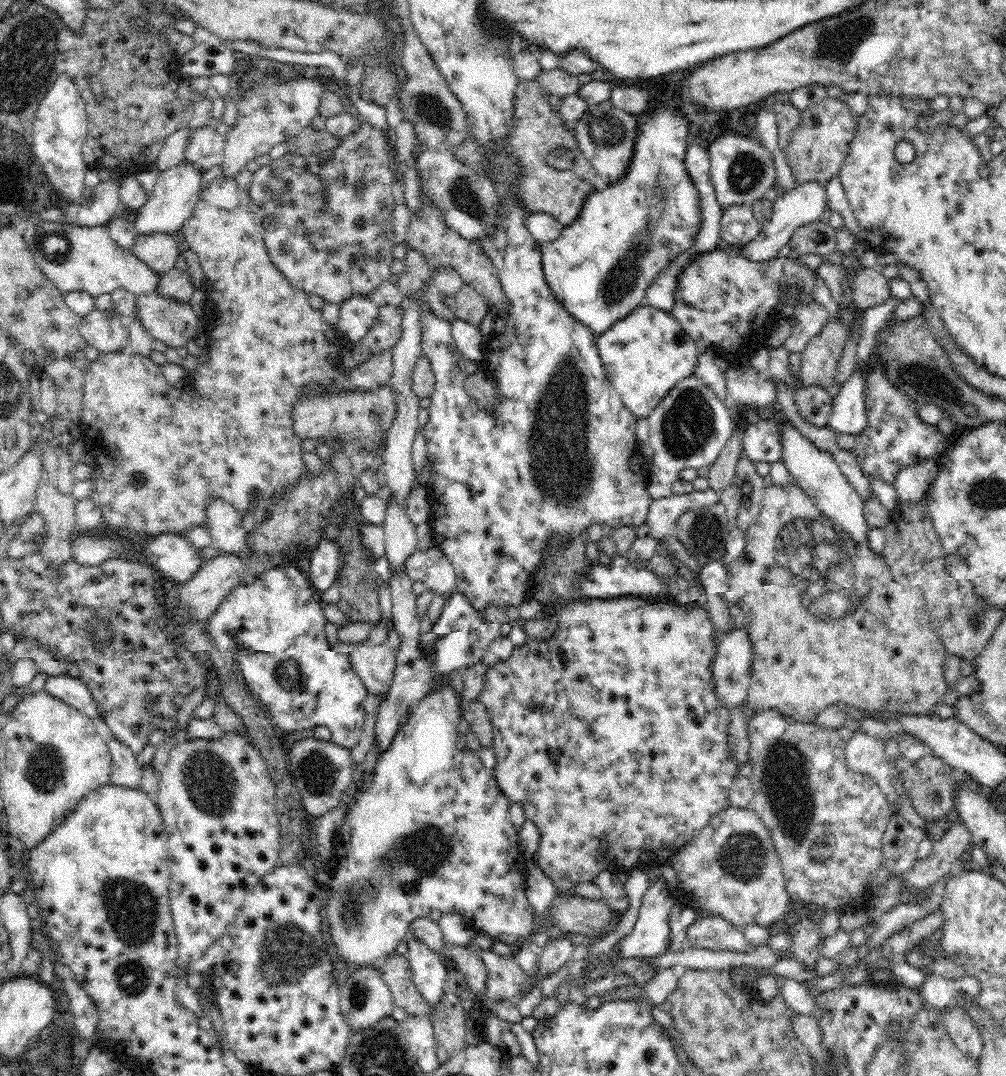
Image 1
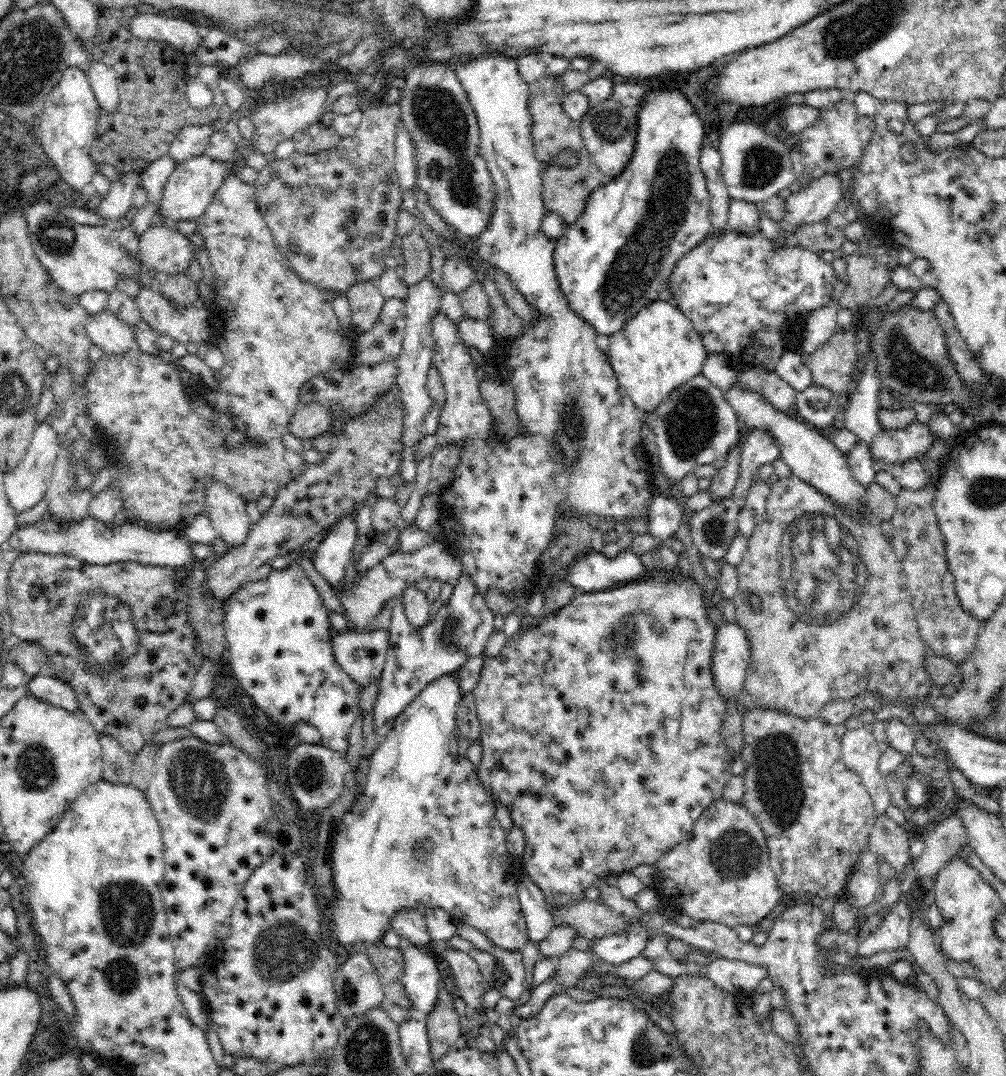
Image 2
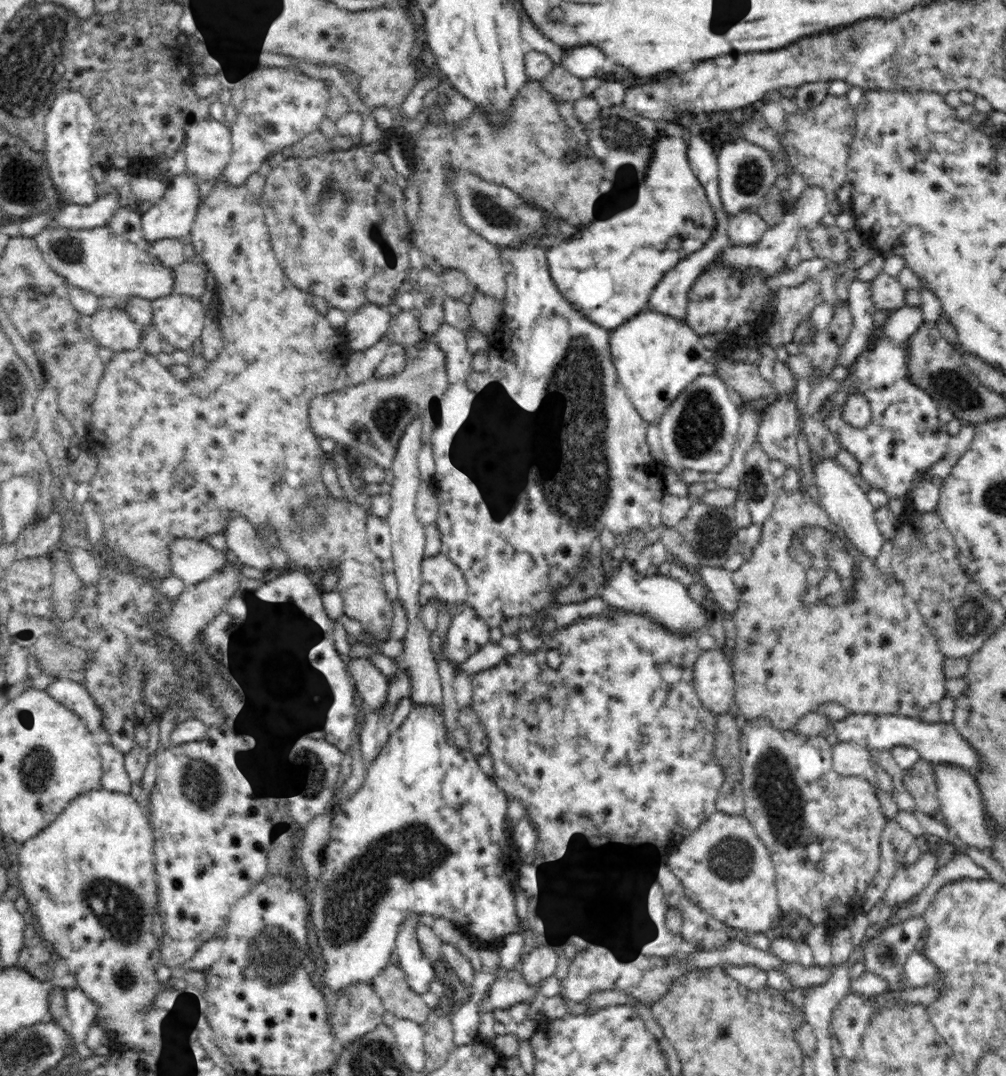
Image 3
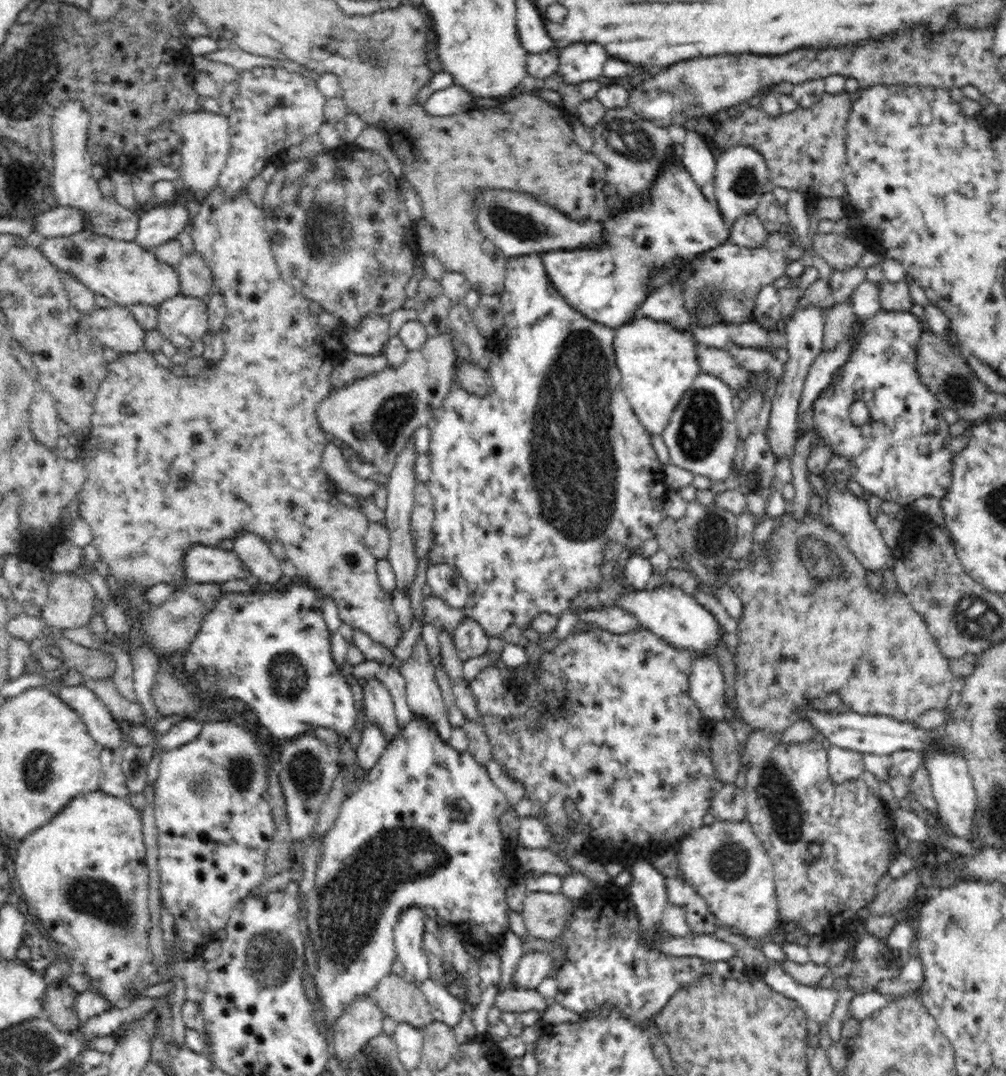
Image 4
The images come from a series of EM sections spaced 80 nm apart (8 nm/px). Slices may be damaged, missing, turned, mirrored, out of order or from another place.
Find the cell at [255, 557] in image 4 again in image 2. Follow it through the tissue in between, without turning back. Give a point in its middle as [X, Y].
[229, 515]

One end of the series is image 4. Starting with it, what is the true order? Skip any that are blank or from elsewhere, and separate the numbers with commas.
4, 3, 1, 2

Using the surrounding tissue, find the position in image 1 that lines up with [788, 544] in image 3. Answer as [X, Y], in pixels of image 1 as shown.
[779, 545]

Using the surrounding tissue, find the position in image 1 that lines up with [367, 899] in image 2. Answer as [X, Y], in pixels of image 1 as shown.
[376, 898]

